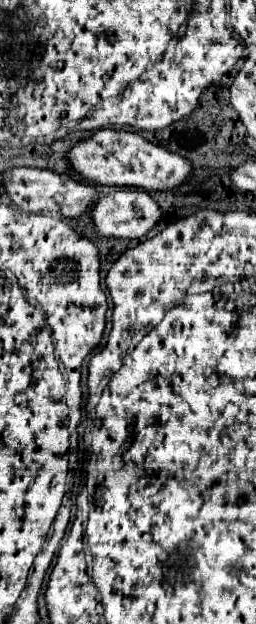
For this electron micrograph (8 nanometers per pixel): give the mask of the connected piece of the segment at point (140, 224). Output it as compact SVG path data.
M114 190L114 192L98 198L88 214L90 214L90 222L98 234L114 236L114 238L142 238L162 218L160 206L144 190Z

